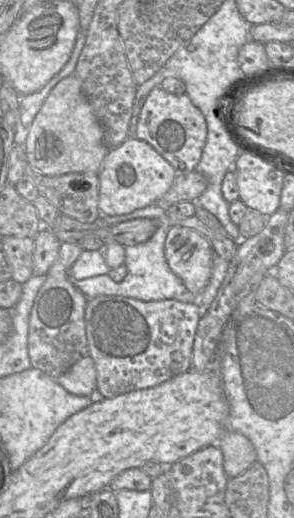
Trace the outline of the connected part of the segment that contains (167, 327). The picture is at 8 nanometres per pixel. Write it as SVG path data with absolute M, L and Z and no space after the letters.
M100 295L88 299L85 332L88 353L96 368L99 392L106 399L113 398L133 390L155 387L191 370L194 337L202 314L199 305L174 299L141 301L118 295Z

